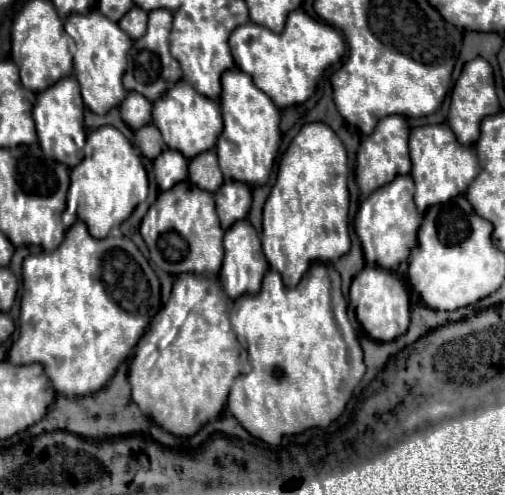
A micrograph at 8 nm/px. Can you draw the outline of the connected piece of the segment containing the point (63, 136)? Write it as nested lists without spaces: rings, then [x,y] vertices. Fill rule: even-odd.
[[[64,77],[46,91],[38,93],[38,101],[32,109],[32,117],[36,127],[39,145],[50,159],[64,163],[68,167],[76,167],[82,159],[82,149],[86,143],[87,133],[84,133],[84,105],[80,103],[80,85],[72,77]]]

